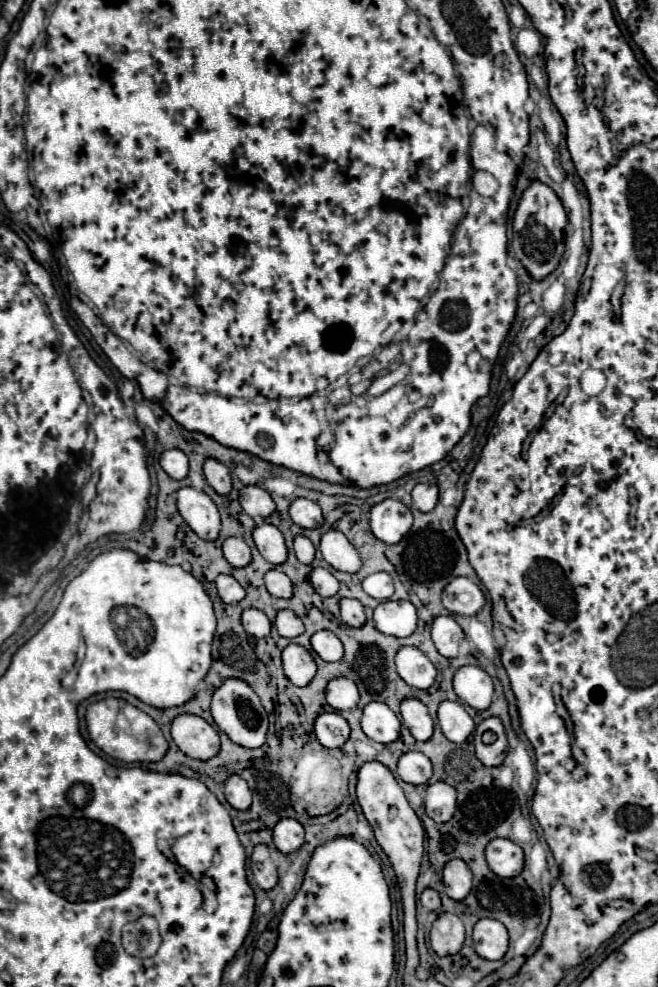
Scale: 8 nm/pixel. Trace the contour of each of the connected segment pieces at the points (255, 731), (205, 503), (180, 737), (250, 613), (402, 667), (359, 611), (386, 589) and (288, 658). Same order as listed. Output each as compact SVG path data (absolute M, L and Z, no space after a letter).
M227 679L213 695L211 701L211 713L219 729L237 745L247 747L247 749L257 749L265 743L265 735L269 729L269 719L267 713L257 697L257 693L241 679Z
M183 487L177 491L177 507L185 523L205 541L215 541L221 531L221 519L215 503L193 487Z
M179 715L171 725L175 745L191 759L213 759L219 751L217 731L197 715Z
M245 609L241 621L243 621L245 631L253 637L259 637L259 639L267 637L269 631L271 631L271 625L273 625L269 621L269 617L263 611L257 611L257 609Z
M401 647L397 651L395 665L401 679L415 689L429 689L437 675L435 665L417 647Z
M341 599L341 619L355 629L363 627L367 621L365 609L361 603L357 603L357 599Z
M373 573L363 581L363 589L367 595L375 597L377 601L387 601L391 599L395 587L393 587L393 579L387 573Z
M295 643L287 645L283 651L283 669L289 681L297 687L309 685L313 675L317 673L317 665L311 653L305 647L295 645Z

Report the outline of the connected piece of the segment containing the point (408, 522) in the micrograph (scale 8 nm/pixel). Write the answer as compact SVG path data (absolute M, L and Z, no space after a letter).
M385 499L371 509L371 531L383 543L399 543L399 535L405 535L411 525L413 525L413 515L409 507L403 505L399 499Z

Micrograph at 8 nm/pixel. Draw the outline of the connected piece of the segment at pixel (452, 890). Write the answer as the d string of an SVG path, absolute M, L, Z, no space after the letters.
M461 859L449 861L443 871L443 885L453 901L463 901L471 891L471 871L467 871L467 863Z

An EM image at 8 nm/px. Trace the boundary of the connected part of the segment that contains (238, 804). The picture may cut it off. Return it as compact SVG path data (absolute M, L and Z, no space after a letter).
M231 775L225 781L225 799L233 809L247 811L251 807L251 791L247 787L247 781L239 775Z

